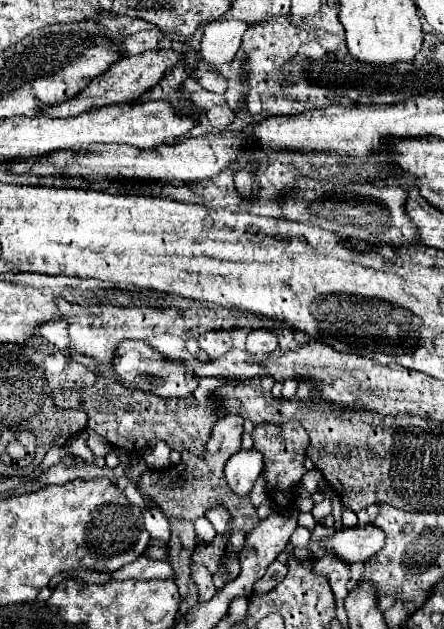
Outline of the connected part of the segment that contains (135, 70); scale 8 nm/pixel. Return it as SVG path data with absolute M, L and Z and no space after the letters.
M172 49L144 51L144 53L134 55L134 57L122 57L104 75L92 79L92 83L86 89L82 89L72 101L66 101L66 105L56 105L56 109L44 109L44 113L40 113L40 115L50 115L50 117L76 117L76 115L80 115L84 111L90 111L90 109L98 109L98 107L106 107L106 105L116 105L116 103L136 101L144 93L148 93L154 85L158 85L158 81L162 81L162 77L174 65L178 65L180 59L182 59L182 53L172 51Z

